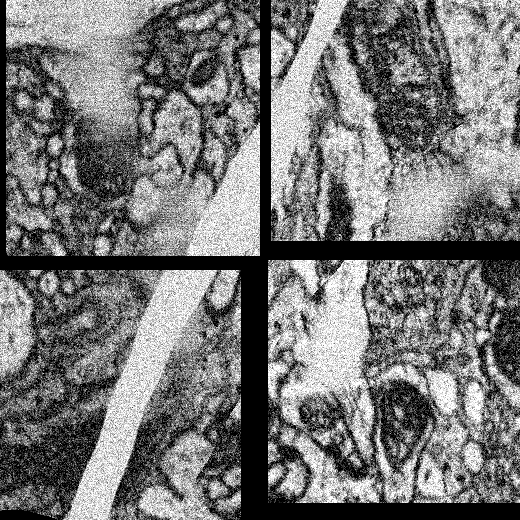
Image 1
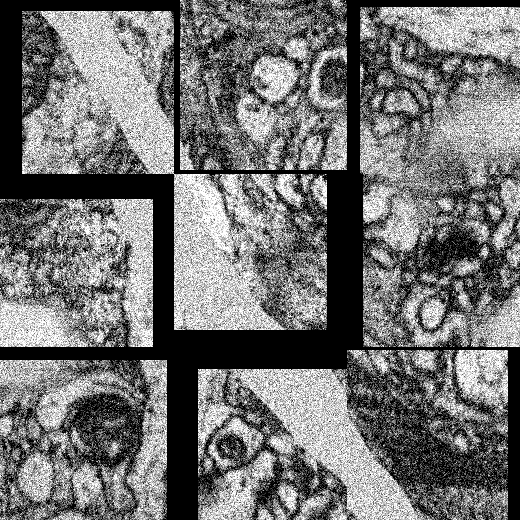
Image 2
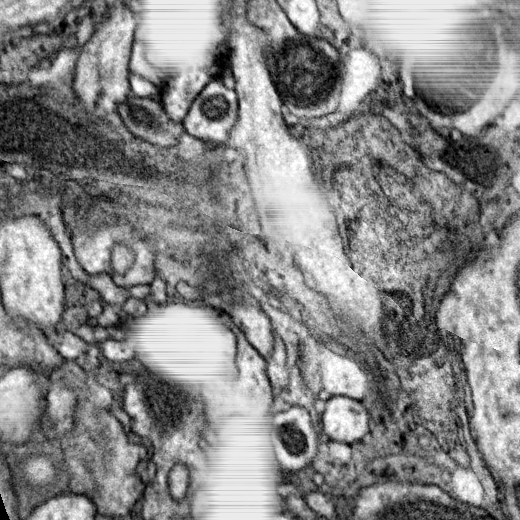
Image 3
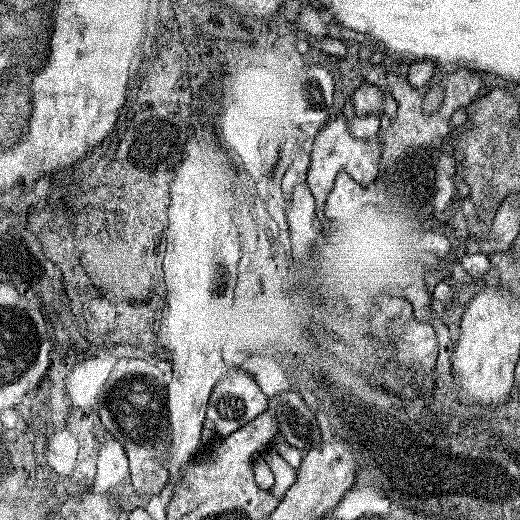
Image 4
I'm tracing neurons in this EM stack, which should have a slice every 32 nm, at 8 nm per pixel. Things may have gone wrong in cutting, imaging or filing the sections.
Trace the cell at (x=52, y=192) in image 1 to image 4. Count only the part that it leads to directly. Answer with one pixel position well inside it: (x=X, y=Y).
(x=478, y=230)

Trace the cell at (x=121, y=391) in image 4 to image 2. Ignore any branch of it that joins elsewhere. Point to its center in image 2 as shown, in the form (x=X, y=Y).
(x=106, y=431)

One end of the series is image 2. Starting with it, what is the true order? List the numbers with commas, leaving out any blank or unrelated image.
2, 3, 4, 1

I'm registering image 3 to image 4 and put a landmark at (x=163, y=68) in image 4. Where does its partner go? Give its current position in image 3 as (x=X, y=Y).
(x=438, y=403)

